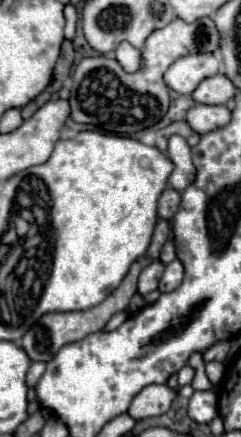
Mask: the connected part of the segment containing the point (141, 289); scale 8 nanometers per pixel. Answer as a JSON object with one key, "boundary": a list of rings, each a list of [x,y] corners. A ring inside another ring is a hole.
{"boundary":[[[152,261],[138,277],[138,293],[148,295],[150,291],[158,289],[158,281],[162,277],[162,271],[164,271],[164,265],[160,261]]]}

